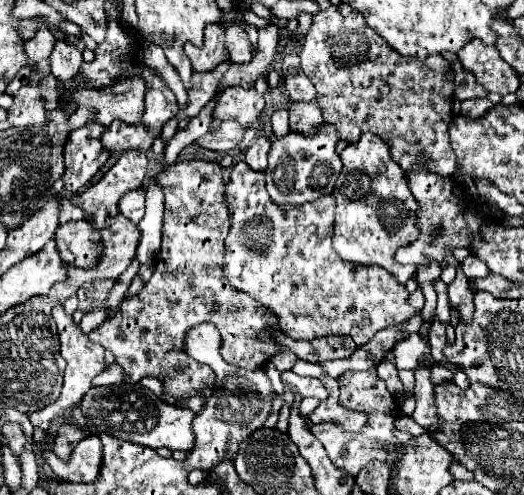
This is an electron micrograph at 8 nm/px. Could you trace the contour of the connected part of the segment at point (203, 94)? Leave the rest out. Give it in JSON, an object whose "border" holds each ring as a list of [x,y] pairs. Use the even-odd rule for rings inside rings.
{"border":[[[229,62],[225,64],[219,64],[215,70],[211,72],[193,72],[191,76],[191,88],[187,90],[187,96],[189,96],[189,102],[187,102],[187,108],[183,110],[183,114],[187,118],[193,118],[197,116],[197,112],[201,112],[201,108],[215,96],[219,84],[221,84],[221,78],[223,78],[223,72],[229,68]]]}

